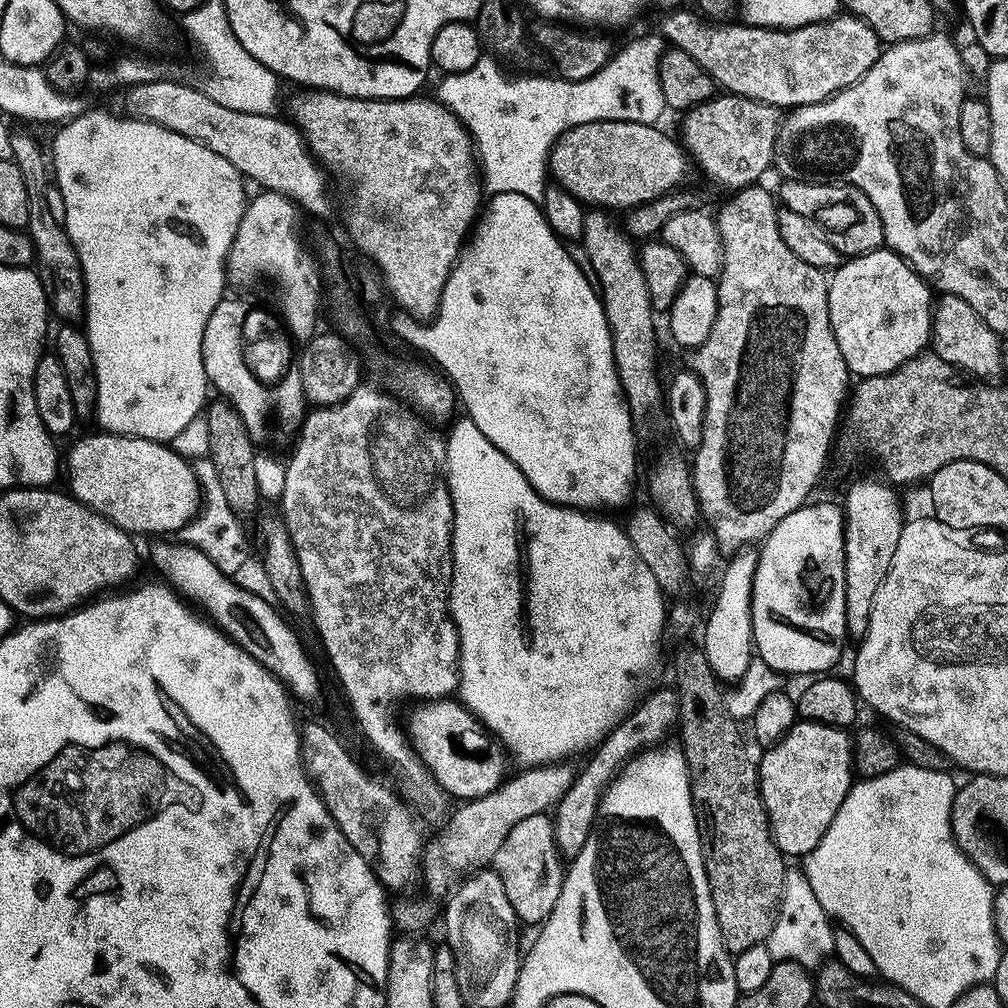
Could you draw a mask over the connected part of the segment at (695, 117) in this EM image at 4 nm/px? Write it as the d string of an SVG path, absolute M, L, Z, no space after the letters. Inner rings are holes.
M720 94L708 103L691 109L683 120L683 147L693 157L700 156L701 170L714 183L731 190L750 188L759 185L768 167L773 167L776 139L780 137L782 123L781 109L759 104L750 98Z

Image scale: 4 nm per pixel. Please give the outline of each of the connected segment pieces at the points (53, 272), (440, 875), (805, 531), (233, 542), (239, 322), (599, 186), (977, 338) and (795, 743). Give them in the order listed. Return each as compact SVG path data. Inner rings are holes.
M17 131L12 137L14 154L18 170L22 170L22 178L26 181L26 190L30 190L30 222L26 229L36 246L38 268L44 271L46 279L52 283L52 308L64 319L64 322L80 322L85 319L88 307L88 291L86 278L82 270L82 258L78 258L78 250L70 238L67 228L54 219L50 211L48 191L54 186L54 176L50 171L50 160L44 157L44 148L32 136Z
M567 763L550 764L546 768L534 768L521 771L518 776L509 779L503 787L492 796L481 800L467 801L452 816L452 821L437 834L436 841L427 845L422 860L429 868L428 884L436 892L447 893L448 872L440 864L456 864L463 874L475 874L489 866L495 865L498 850L510 838L510 834L526 818L534 818L551 813L566 798L572 788L574 772L568 769Z
M809 503L807 506L798 509L794 514L790 514L780 524L777 524L768 539L763 541L759 549L758 570L754 578L754 592L752 594L752 634L754 637L754 648L759 659L764 660L766 666L774 672L779 672L781 677L788 676L808 676L816 678L821 674L828 674L840 660L840 655L844 652L844 640L849 639L848 627L846 626L846 550L844 549L844 537L846 535L846 521L844 513L839 507L832 504Z
M209 457L197 459L193 463L193 468L199 480L203 506L200 515L179 533L179 541L203 552L224 575L236 578L250 558L250 548L245 532L247 529L234 516L223 489L220 474L213 461Z
M226 298L218 305L218 307L215 308L214 314L211 315L210 322L207 323L206 326L206 335L203 338L203 365L206 366L206 374L207 378L209 380L209 385L216 391L216 389L221 393L219 394L226 402L228 402L233 409L239 414L242 418L242 422L245 423L245 426L249 429L253 437L260 438L260 435L263 434L264 431L268 428L268 423L272 420L272 408L275 405L276 406L276 416L278 419L280 419L280 424L282 427L285 428L286 431L292 432L292 434L299 433L308 412L308 403L306 400L305 392L304 392L304 381L302 377L302 366L298 360L293 361L292 365L287 369L285 372L284 378L278 382L273 387L273 390L271 390L265 383L263 383L261 380L256 378L255 374L248 368L248 364L246 364L245 360L245 348L246 348L246 342L244 340L244 332L247 330L250 324L250 318L248 318L250 314L249 308L240 300L232 300L232 298Z
M598 122L578 126L565 134L553 148L550 155L551 179L581 204L595 206L600 210L635 210L652 203L653 200L659 200L661 196L675 193L679 189L676 187L688 176L689 157L677 141L676 145L666 133L659 132L660 130L651 124L630 122Z
M944 294L935 301L932 314L932 342L931 351L942 362L950 362L950 366L959 368L961 372L980 382L992 382L995 376L1000 376L1004 372L1004 348L1002 337L962 298Z
M809 720L797 722L782 739L763 753L764 761L759 761L758 775L760 793L772 824L772 836L785 857L808 857L818 850L826 830L838 818L842 802L851 794L854 787L854 740L847 731L831 728L825 724L815 724Z

